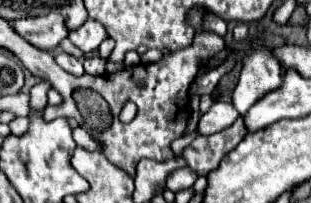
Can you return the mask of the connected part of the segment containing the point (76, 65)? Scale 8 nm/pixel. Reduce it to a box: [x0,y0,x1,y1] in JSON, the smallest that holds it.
[56,52,84,76]

